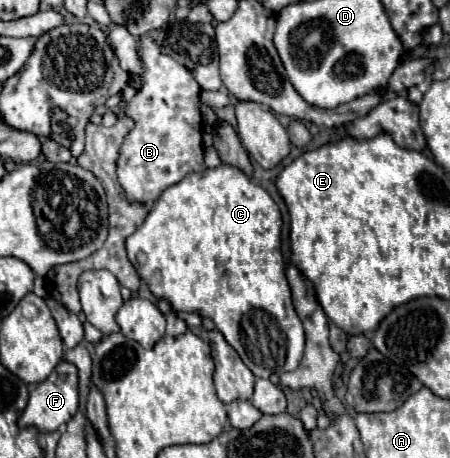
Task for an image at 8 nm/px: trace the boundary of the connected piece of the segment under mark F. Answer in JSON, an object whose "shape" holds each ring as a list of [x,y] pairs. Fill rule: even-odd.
{"shape":[[[62,360],[54,372],[40,384],[36,384],[30,392],[30,400],[26,410],[22,412],[18,424],[22,428],[36,426],[40,432],[54,432],[62,428],[78,410],[78,368],[66,360]]]}

